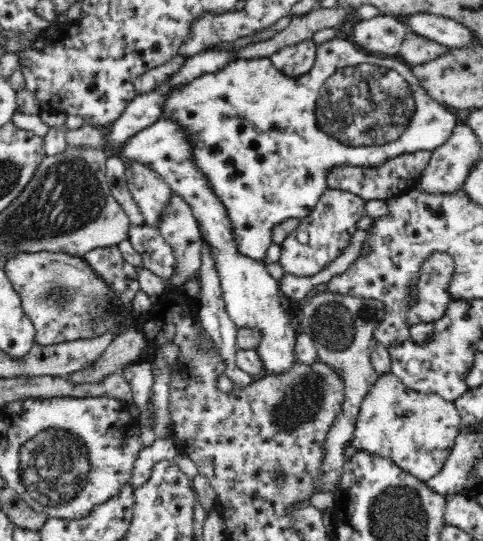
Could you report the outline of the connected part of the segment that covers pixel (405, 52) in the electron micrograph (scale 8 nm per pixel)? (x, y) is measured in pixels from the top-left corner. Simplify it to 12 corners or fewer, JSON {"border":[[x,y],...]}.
{"border":[[408,31],[399,55],[415,66],[451,48]]}

